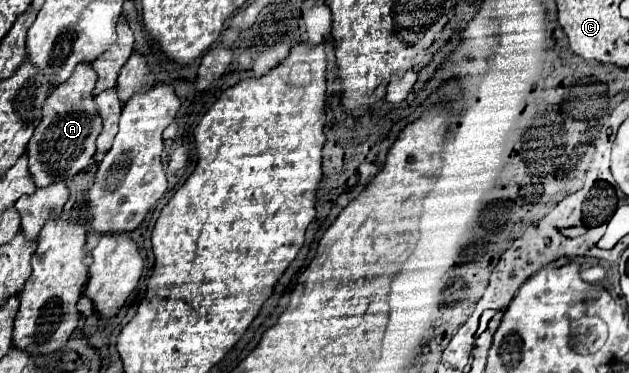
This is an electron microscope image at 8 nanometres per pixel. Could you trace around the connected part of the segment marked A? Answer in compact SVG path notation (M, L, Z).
M78 65L72 77L50 93L42 107L42 121L28 141L28 169L36 187L46 187L54 181L68 181L78 175L94 157L96 137L102 131L102 121L96 111L92 89L96 83L96 71L92 65Z

